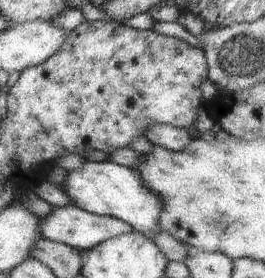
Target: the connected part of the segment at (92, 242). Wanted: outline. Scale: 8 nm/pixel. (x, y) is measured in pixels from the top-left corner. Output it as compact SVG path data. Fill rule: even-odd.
M68 204L61 207L53 207L52 212L42 220L40 238L51 240L52 242L66 244L70 248L77 248L79 251L88 251L93 246L99 245L108 238L134 232L136 228L131 223L124 222L124 219L116 217L90 214L87 210L82 210L79 206Z

